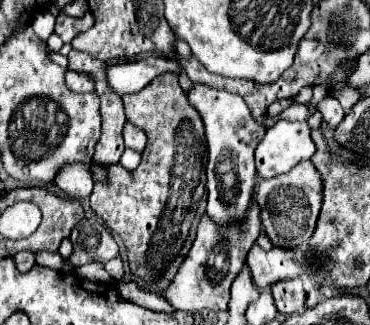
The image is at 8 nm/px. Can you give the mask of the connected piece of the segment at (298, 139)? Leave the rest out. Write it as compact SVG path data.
M279 120L269 128L255 150L257 174L267 180L289 172L297 162L307 160L315 154L311 130L307 122Z

